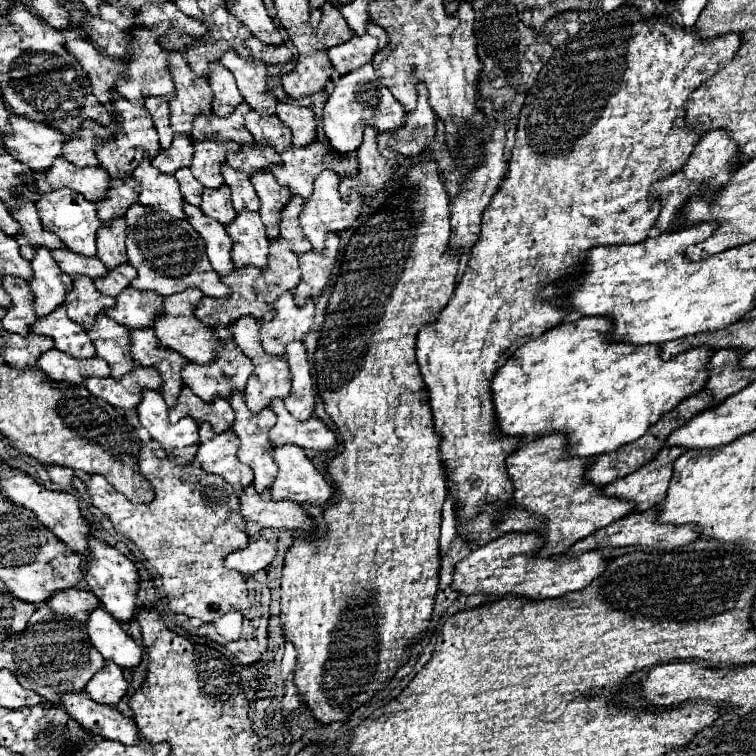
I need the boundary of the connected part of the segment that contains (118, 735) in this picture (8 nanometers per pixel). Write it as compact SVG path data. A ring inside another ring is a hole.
M66 692L60 698L60 704L68 710L72 718L76 718L86 730L106 740L116 740L126 746L138 744L140 734L136 722L112 706L96 704L88 692Z

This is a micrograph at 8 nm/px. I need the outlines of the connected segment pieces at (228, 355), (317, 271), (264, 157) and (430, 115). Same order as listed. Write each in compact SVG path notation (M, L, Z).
M214 328L214 334L218 334L218 336L224 340L224 348L218 352L218 358L216 358L212 364L208 364L208 366L188 362L188 366L184 366L184 370L182 370L184 384L186 384L196 396L200 396L200 398L206 400L206 402L212 402L212 400L216 400L216 398L230 398L232 392L244 392L246 380L248 380L248 376L254 372L252 360L248 360L248 358L240 352L240 348L234 344L232 334L230 334L228 328Z
M336 234L328 236L324 250L312 250L300 256L302 282L292 292L296 304L306 304L308 298L320 296L326 286L330 286L330 276L334 272L340 254L340 240Z
M254 144L252 148L240 148L240 152L228 154L228 164L240 172L246 172L248 176L268 170L274 164L280 162L280 154L274 152L274 148L260 148L260 144Z
M418 84L418 106L414 112L406 114L406 124L400 132L378 134L380 148L392 148L402 156L420 156L430 148L436 134L436 116L428 102L428 92L422 84Z

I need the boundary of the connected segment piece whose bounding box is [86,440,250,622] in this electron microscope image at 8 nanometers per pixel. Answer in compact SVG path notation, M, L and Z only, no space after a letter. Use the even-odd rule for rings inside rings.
M156 440L142 444L138 464L140 472L156 486L156 498L150 504L132 504L124 494L116 492L102 476L90 476L86 488L92 504L112 520L116 532L130 538L148 560L156 560L154 568L162 576L162 584L170 600L168 608L174 614L186 614L190 618L200 618L202 622L214 622L232 610L246 614L246 610L250 608L246 578L240 572L228 570L224 566L224 558L230 552L242 550L250 544L250 536L246 534L246 522L240 514L240 500L236 490L220 476L212 476L202 468L196 470L194 464L176 464L176 460L170 460L166 450Z

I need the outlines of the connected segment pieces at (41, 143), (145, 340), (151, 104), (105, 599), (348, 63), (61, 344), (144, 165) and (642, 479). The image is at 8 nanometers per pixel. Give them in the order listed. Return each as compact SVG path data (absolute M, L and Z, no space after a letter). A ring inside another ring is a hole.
M12 114L12 130L12 136L4 136L8 154L34 172L48 172L54 160L62 156L62 144L66 142L62 132L16 114Z
M140 328L140 330L130 334L130 340L132 340L132 356L140 366L158 368L160 364L164 364L164 360L168 360L170 348L164 348L158 342L154 330Z
M146 98L144 100L144 106L146 110L150 112L152 120L154 120L154 126L156 126L156 132L160 136L160 146L162 148L168 148L174 140L174 132L172 132L172 126L170 126L170 108L168 108L168 100L164 98Z
M90 538L88 542L90 542L92 558L88 562L84 580L88 582L90 590L100 598L102 608L106 608L118 622L132 622L136 610L136 594L142 580L138 574L138 566L132 560L128 560L124 554L120 554L114 546L102 544L96 538Z
M374 22L368 24L368 32L364 36L352 36L348 44L340 44L328 50L328 56L334 64L334 70L344 76L362 64L372 62L374 54L388 46L388 34L384 28L376 26Z
M64 306L56 308L52 314L48 314L48 318L38 318L32 326L32 332L50 336L56 342L56 348L72 358L96 356L96 348L88 338L86 330L66 316Z
M144 158L138 168L134 170L132 178L142 186L140 204L160 208L162 212L174 216L174 218L186 218L182 204L182 192L174 176L162 176L162 172L156 172L156 168L150 164L148 158Z
M664 446L652 462L640 466L630 476L604 486L604 494L636 502L636 510L654 508L664 500L672 478L674 460L684 452L686 448L680 446Z

